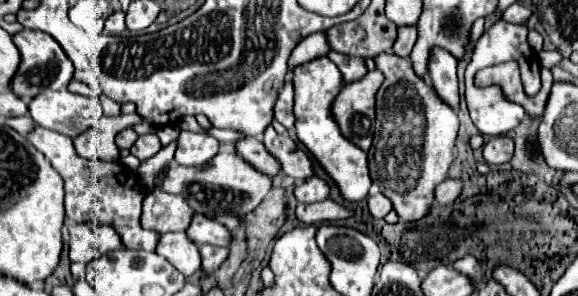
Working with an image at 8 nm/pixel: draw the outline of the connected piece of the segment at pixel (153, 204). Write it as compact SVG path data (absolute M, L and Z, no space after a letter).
M154 187L142 203L140 223L148 231L156 231L158 235L168 231L186 231L192 219L192 209L180 195L170 195L158 187Z

